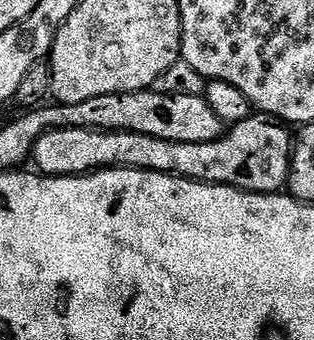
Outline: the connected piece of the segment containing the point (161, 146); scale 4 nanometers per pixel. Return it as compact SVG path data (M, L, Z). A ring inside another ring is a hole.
M252 114L243 121L237 121L224 131L221 138L213 142L201 142L200 144L190 144L189 142L165 142L165 138L149 138L149 134L133 134L132 132L103 132L99 128L51 128L33 149L34 167L45 176L84 176L86 172L99 172L103 168L140 168L150 172L169 172L172 176L183 176L186 180L196 180L202 184L220 184L236 188L242 192L265 192L268 194L279 194L288 187L291 175L291 150L293 147L293 132L286 123L280 122L266 114Z

